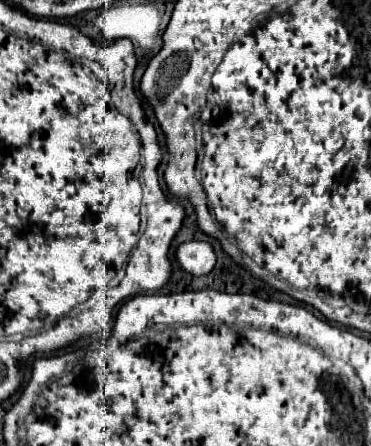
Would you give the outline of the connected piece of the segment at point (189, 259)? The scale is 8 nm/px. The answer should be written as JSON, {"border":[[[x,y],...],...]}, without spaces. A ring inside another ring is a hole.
{"border":[[[191,240],[191,242],[183,242],[177,248],[175,260],[183,272],[193,274],[193,276],[203,276],[203,274],[209,274],[213,270],[217,258],[215,258],[211,244]]]}

